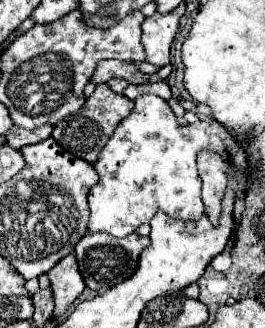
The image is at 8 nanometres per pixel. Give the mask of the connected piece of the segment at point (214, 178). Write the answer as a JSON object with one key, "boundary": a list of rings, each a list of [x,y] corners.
{"boundary":[[[200,152],[198,156],[198,172],[202,178],[202,200],[206,206],[206,216],[208,220],[212,220],[212,224],[218,224],[222,212],[222,198],[228,186],[228,162],[224,162],[222,156],[216,156],[212,152]]]}

